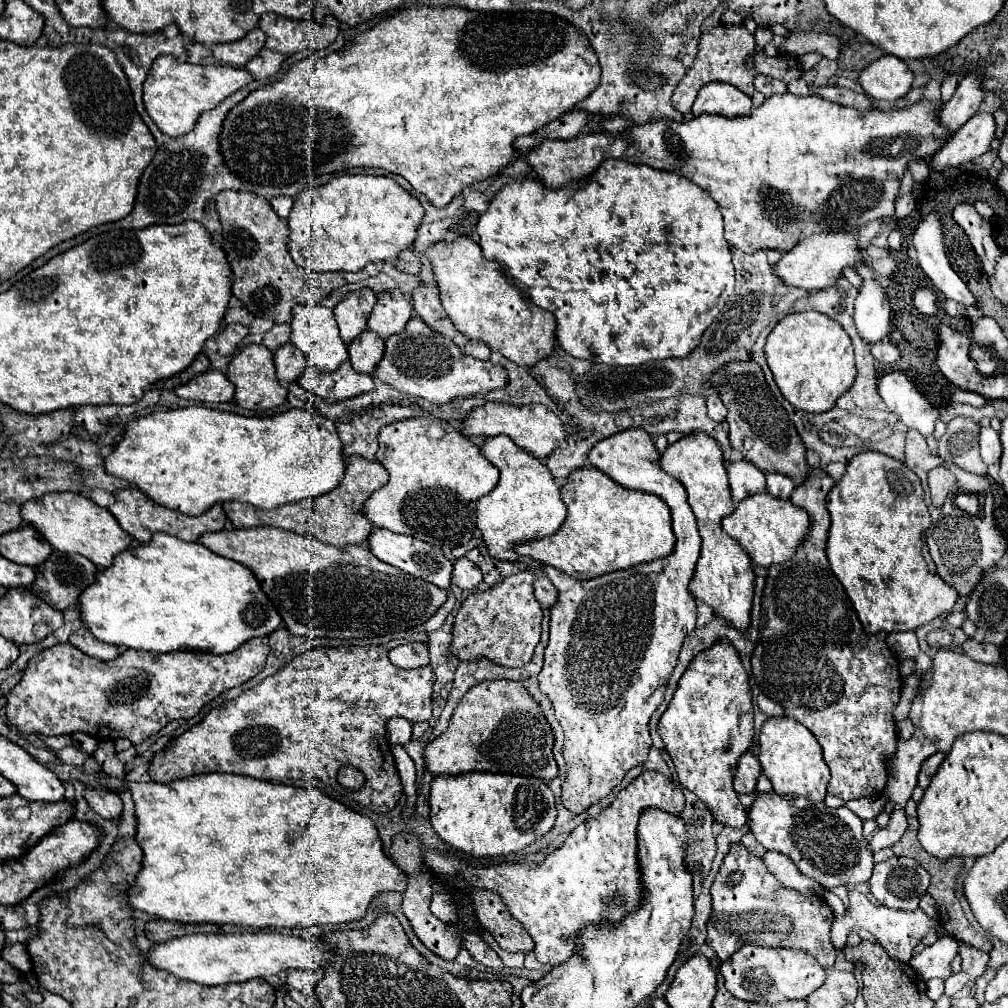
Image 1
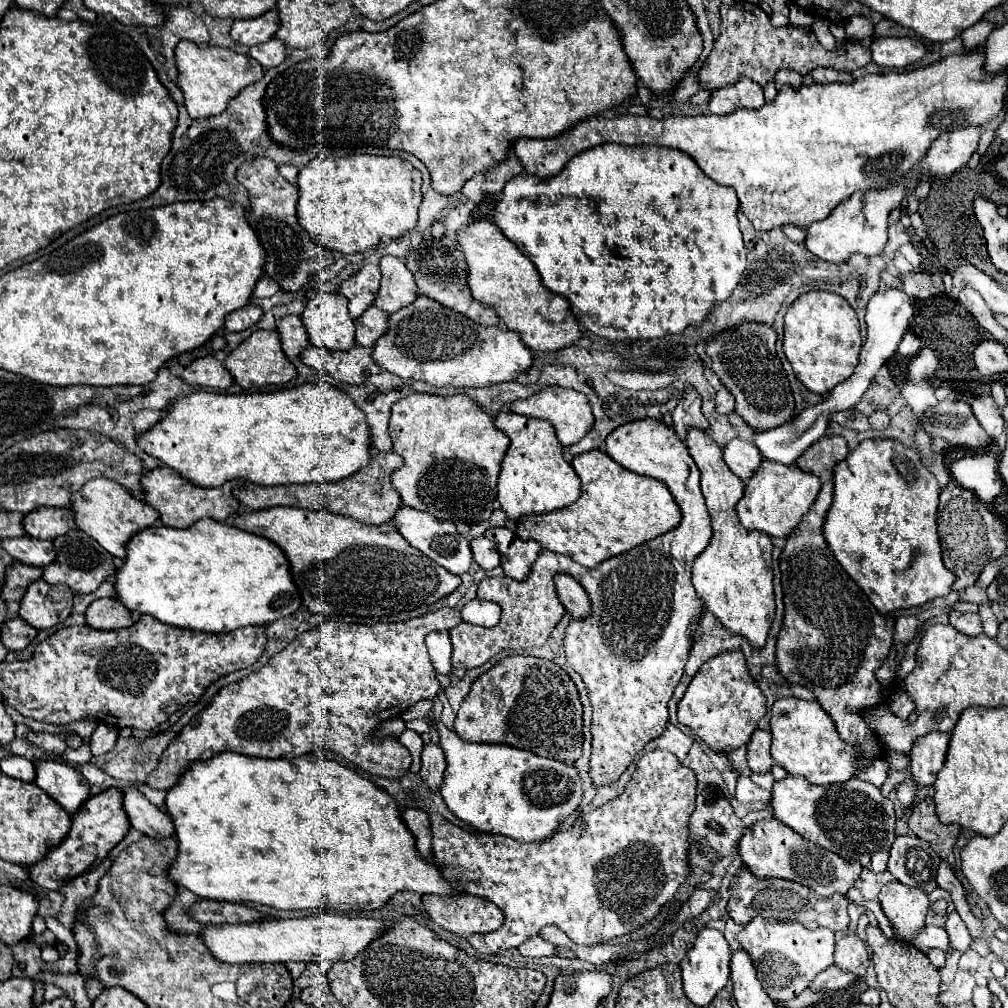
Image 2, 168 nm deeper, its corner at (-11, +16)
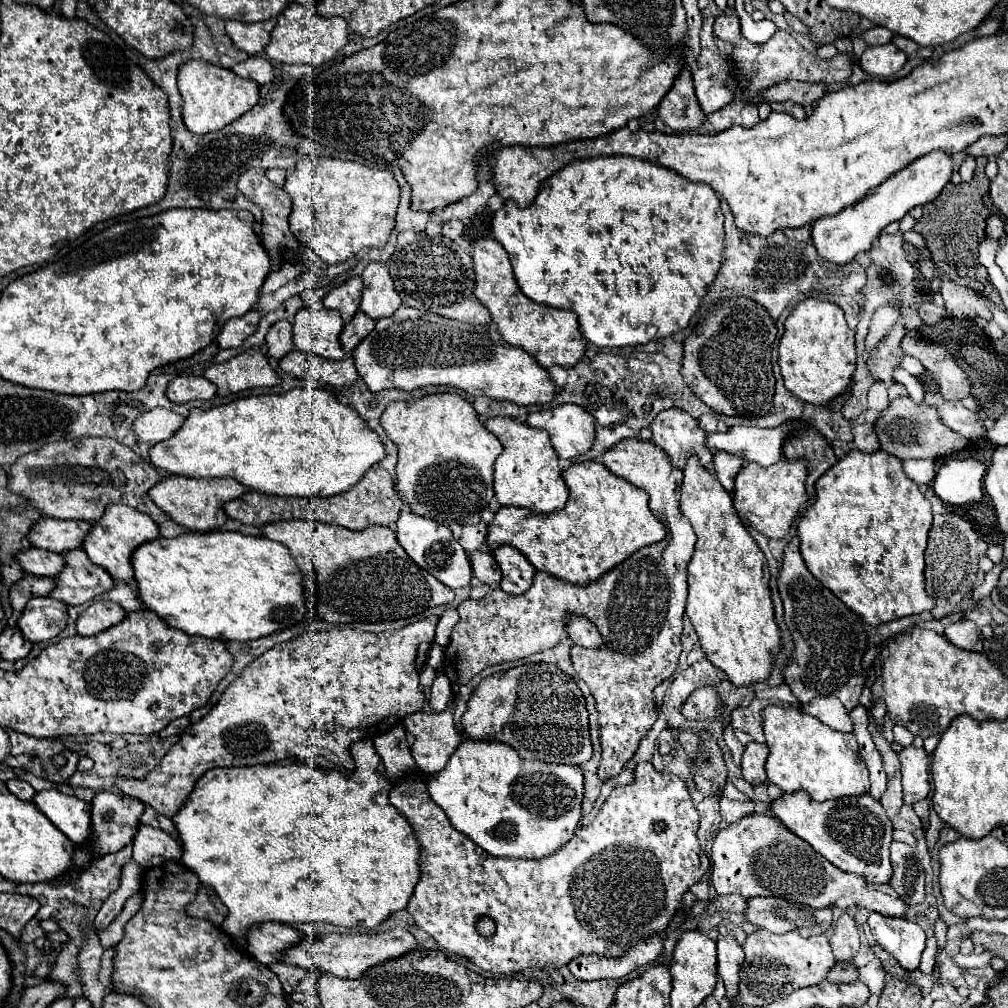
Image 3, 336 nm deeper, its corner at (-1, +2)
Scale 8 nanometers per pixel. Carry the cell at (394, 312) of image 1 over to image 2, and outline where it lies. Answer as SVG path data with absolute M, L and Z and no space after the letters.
M383 256L379 262L381 268L381 286L375 294L375 306L383 312L397 312L417 298L417 284L403 264L395 256Z

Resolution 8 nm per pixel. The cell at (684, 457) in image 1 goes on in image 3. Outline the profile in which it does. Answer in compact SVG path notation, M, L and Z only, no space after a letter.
M693 454L685 466L685 478L681 486L681 512L689 518L695 534L695 554L687 566L687 584L689 584L689 596L687 596L687 610L701 646L707 654L707 658L723 670L729 680L735 686L747 686L751 682L767 680L773 664L773 656L779 652L779 628L773 618L773 602L769 592L769 574L763 574L765 556L747 532L747 528L741 524L739 516L733 510L731 494L717 482L717 476L703 468L699 464L699 458Z

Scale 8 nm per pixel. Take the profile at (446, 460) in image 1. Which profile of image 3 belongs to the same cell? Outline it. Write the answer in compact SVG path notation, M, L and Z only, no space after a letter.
M433 394L419 400L393 402L381 414L381 426L387 438L399 448L395 490L399 492L403 502L411 506L411 512L417 516L433 518L435 522L461 524L463 528L459 542L467 552L473 552L487 544L487 526L499 510L499 502L493 494L493 464L497 456L503 452L503 446L479 422L479 416L473 410L473 406L459 394Z

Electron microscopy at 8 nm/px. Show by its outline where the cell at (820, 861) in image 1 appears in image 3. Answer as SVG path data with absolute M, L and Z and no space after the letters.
M803 790L785 792L781 798L771 802L771 814L787 830L805 840L815 852L819 852L839 870L859 874L869 884L889 882L893 874L889 862L889 842L893 828L891 820L885 814L885 808L869 794L861 794L857 798L835 798L815 802Z

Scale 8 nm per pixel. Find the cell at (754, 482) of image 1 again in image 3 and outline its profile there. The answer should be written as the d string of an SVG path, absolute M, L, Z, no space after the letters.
M715 452L713 466L715 466L715 474L717 474L721 486L729 494L733 494L733 480L735 480L737 472L743 468L743 460L735 458L735 454L729 454L729 452Z

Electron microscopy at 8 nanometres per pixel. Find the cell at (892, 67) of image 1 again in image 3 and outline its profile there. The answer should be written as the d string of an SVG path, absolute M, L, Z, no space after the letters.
M883 44L883 46L867 46L867 50L859 58L859 66L871 74L871 76L893 76L899 72L907 62L907 56L903 50L899 50L895 44Z

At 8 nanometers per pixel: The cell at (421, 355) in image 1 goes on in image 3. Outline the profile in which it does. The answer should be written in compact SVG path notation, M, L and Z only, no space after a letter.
M401 306L393 316L377 320L373 332L353 350L353 360L359 376L365 380L371 392L381 392L389 388L397 390L417 390L425 386L453 386L465 390L471 396L489 396L495 400L511 400L515 404L545 404L553 400L557 394L557 386L549 380L545 368L541 368L535 358L531 358L525 350L507 344L495 324L473 326L449 318L441 318L433 312L411 310L409 306Z

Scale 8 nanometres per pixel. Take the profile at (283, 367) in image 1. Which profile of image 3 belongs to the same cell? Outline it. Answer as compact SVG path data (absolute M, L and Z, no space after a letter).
M281 320L277 324L273 324L267 332L267 354L275 360L283 358L287 352L291 352L293 340L291 340L291 322L289 320Z

